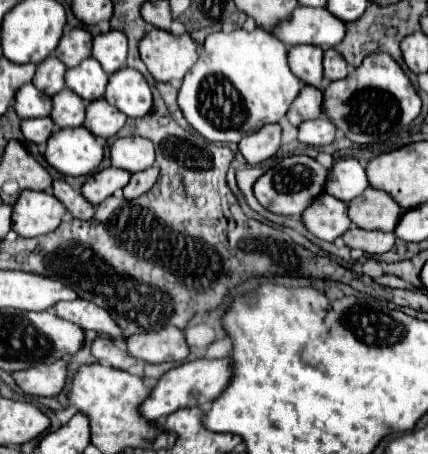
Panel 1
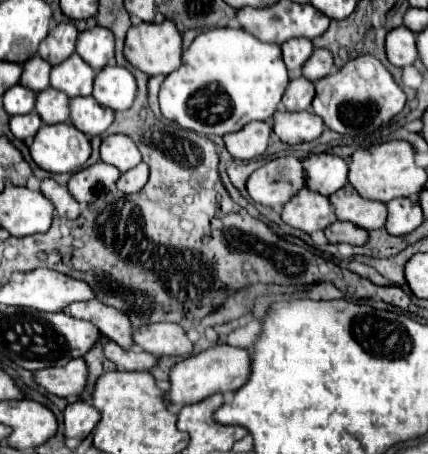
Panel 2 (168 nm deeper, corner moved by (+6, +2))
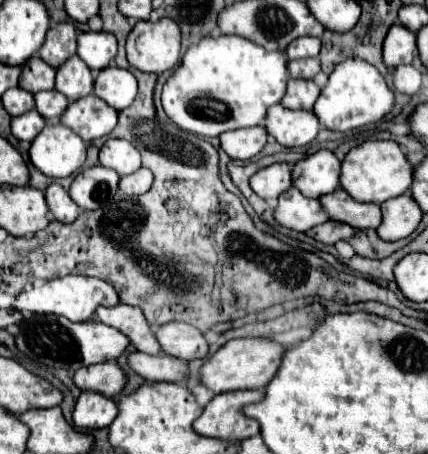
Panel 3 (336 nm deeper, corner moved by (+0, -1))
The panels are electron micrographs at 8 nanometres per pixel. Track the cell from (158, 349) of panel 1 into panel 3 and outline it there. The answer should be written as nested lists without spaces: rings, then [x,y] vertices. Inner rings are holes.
[[[188,323],[160,325],[154,331],[154,335],[162,351],[176,359],[192,361],[192,359],[204,359],[208,355],[208,343],[204,335]]]

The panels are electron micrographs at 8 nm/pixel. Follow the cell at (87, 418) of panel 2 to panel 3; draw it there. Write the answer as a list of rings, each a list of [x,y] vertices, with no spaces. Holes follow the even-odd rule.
[[[82,391],[76,409],[72,415],[74,427],[80,431],[90,431],[90,429],[102,429],[108,427],[118,415],[116,403],[100,393],[92,391]]]

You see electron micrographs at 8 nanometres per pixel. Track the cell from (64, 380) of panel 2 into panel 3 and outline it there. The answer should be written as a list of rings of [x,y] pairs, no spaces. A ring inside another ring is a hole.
[[[112,361],[80,367],[78,371],[72,373],[72,379],[80,391],[96,391],[106,397],[116,395],[126,383],[124,371]]]

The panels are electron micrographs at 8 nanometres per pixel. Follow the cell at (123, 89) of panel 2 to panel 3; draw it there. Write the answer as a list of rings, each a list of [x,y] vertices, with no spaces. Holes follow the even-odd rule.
[[[106,67],[94,81],[94,93],[116,111],[122,111],[124,107],[132,105],[138,93],[138,83],[130,71],[120,67]]]

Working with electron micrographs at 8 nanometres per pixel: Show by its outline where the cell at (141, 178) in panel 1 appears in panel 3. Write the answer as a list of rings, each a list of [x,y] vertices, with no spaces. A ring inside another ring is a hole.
[[[140,167],[136,173],[120,179],[120,191],[126,195],[142,195],[152,187],[152,171]]]

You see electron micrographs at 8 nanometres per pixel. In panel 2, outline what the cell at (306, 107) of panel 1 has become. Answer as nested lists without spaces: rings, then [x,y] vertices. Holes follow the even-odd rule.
[[[300,76],[296,80],[290,80],[282,96],[282,106],[288,112],[300,112],[300,110],[310,110],[312,100],[314,100],[314,84],[304,76]]]

